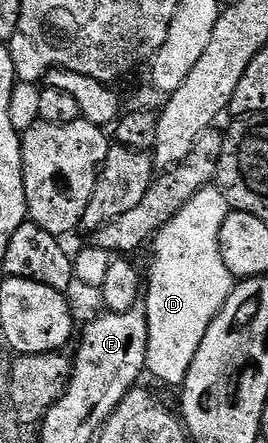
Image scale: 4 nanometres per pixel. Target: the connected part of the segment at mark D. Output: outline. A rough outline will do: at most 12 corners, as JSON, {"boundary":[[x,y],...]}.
{"boundary":[[197,191],[162,231],[146,278],[146,372],[183,386],[234,289],[232,211]]}

